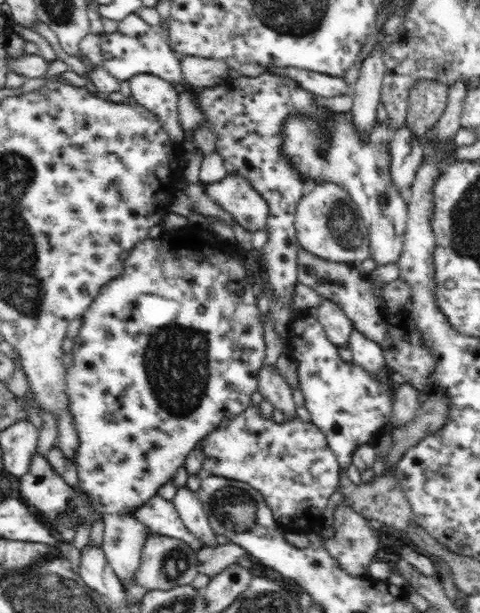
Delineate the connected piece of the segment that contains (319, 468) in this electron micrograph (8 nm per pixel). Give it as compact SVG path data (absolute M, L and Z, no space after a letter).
M251 404L240 415L219 423L200 446L205 453L202 473L250 484L263 495L273 518L278 520L285 532L307 533L323 528L323 512L329 497L339 487L340 468L337 455L329 447L324 433L312 421L304 422L299 417L293 417L277 423L271 417L261 415L259 407Z

